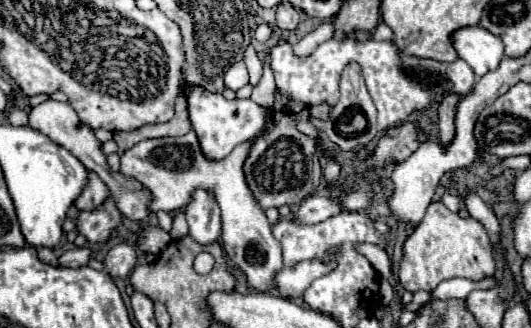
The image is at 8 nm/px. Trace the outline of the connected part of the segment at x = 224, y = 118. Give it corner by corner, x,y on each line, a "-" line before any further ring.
184,86
184,92
188,92
188,110
190,110
192,128
196,130
200,146
210,160
222,160
224,156
228,156
228,152
232,152
236,144
252,138
266,124
266,120
270,120
268,110
250,98
226,100
222,94
204,92
204,88
192,88
192,86

